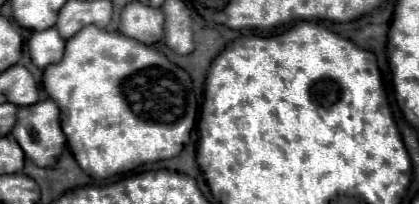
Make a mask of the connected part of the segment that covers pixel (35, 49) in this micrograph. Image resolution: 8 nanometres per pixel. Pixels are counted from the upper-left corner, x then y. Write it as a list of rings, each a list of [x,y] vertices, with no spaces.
[[[54,27],[46,31],[34,31],[28,39],[28,51],[34,65],[52,65],[62,59],[64,41],[58,37],[58,31]]]

